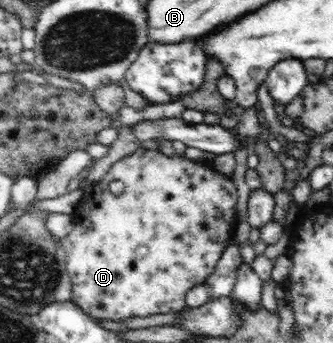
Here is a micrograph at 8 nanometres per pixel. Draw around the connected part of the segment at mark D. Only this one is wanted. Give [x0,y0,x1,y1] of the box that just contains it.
[58,146,237,322]

